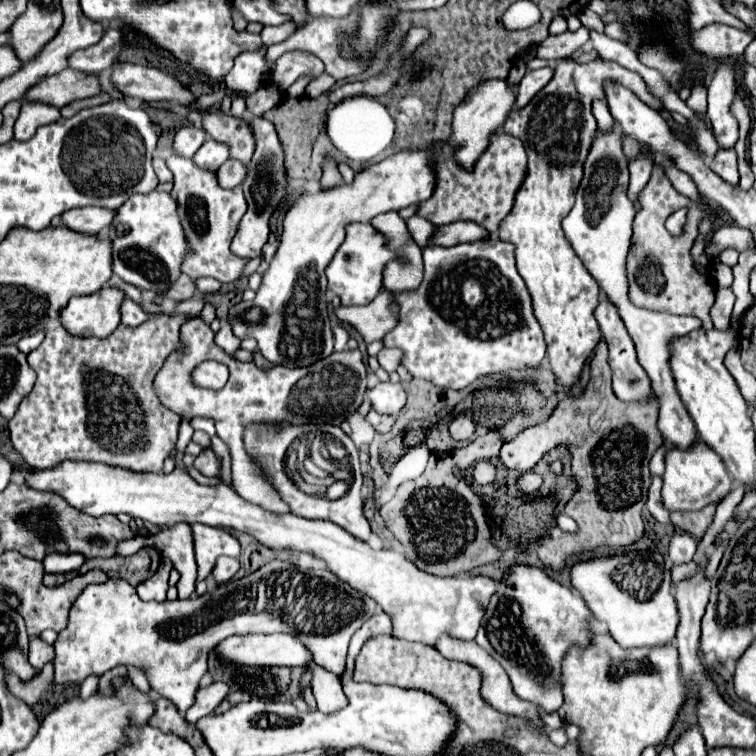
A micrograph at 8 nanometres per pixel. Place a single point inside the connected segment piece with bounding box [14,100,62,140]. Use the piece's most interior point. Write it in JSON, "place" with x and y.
{"place":[33,114]}

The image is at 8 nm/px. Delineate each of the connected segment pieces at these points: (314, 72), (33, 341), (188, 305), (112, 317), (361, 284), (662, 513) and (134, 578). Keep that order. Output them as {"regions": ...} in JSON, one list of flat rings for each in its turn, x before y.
{"regions":[[[286,52,276,60,276,68,272,72,272,84,276,84,280,90,286,90,296,82,298,76,320,76,324,72,324,64,312,56,310,52]],[[38,332,38,334,32,334,32,336,24,338,24,340,20,340,16,346,18,346,24,354,30,354,42,340,44,340,44,332]],[[188,300,188,302,180,302,180,304,176,306,176,314,184,314,184,316,190,316,190,318,196,318,196,316,200,316,202,306,204,306,202,300]],[[104,286,102,290,88,294,88,296,78,296,68,302,68,306,62,310,62,324,68,332,76,336,96,336,96,338,106,338,114,328,120,324,120,304,124,302,124,292,116,286]],[[352,222,346,226,344,244,338,248,332,262,326,266,328,290,332,290,340,298,342,306,370,304,384,288,382,274,392,260,400,260,400,256,388,248,388,240,382,232,378,232,372,224]],[[654,476,652,478,652,486,650,486,650,494,648,494,648,502,646,502,646,508,650,512,650,516,660,522,660,524,668,524,668,510,664,508,664,502,662,502,662,478,660,476]],[[142,548,140,552,136,552,134,556,114,556,114,558,100,558,100,560,92,560,92,568,100,566,100,570,104,570,108,576,112,578,124,578,128,580,132,586,138,586,140,582,148,580,160,566,160,554,154,548]]]}

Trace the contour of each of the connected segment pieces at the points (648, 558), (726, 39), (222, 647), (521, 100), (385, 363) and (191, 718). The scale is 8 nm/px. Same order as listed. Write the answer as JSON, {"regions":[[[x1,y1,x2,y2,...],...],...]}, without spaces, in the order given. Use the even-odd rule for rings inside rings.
{"regions":[[[626,552,616,556,596,556,580,560,570,570,572,586,582,594,586,606,596,620,604,622,610,636,622,648,660,646,675,637,679,623,677,605,673,596,672,576,660,552],[636,590,648,590,644,604,638,604]],[[719,23,708,24,690,34,690,46,712,60,740,56,752,40,754,36]],[[240,634,230,636,218,644,220,656,226,662,234,664,248,664,248,666,308,666,308,662,314,658,300,640,288,634]],[[542,68,542,70,526,72,526,76,522,78,522,82,518,86,516,106,524,108,536,96,536,92,540,92,550,82,550,78,552,78,552,68]],[[382,348,378,352,378,362,386,372,394,372,400,366,400,356,402,352,398,348]],[[214,682,214,684,206,686,206,688,200,688,198,694,196,694,194,706,186,712,186,720,188,720,190,724,196,724,196,720,212,714,214,708,216,708,228,694,230,694,230,688,228,688,228,684,224,684,224,682]]]}

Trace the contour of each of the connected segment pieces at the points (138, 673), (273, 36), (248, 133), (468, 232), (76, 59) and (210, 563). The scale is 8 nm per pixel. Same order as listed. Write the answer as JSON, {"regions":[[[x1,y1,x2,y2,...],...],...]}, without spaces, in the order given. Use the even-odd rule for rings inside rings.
{"regions":[[[129,666,127,670,134,686,136,686,141,692,148,693,149,691,146,690,149,689,149,683,146,672,134,666]],[[280,24,280,26,268,26,262,30,262,43,266,46,272,46,272,44,278,44,282,40,286,40,288,36,292,36,296,32,296,24]],[[198,108,202,114,202,128,218,142,224,142,230,146,230,158,240,160,248,166,256,140,252,136,252,128,248,128,248,122,236,116,226,116,220,110,210,112,210,108]],[[452,222,446,226,440,226,436,234,432,236,432,244,440,246,456,246,472,240,488,240,490,232,486,228,480,228,476,222]],[[108,28,108,32,102,36,102,40,82,52,74,52,70,56,70,68,82,70,82,72,102,72,110,68,122,50,122,28]],[[192,524,192,532,196,546,198,580,206,580,212,574,220,556,240,556,240,544,230,532,206,524]]]}

